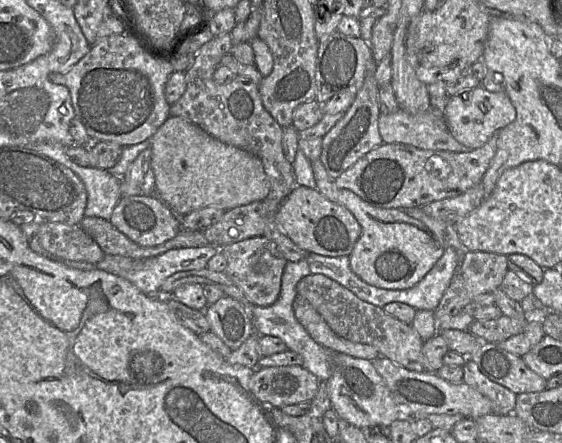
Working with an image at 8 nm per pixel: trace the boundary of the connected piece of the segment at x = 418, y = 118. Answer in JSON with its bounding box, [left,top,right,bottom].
[378,108,470,151]

